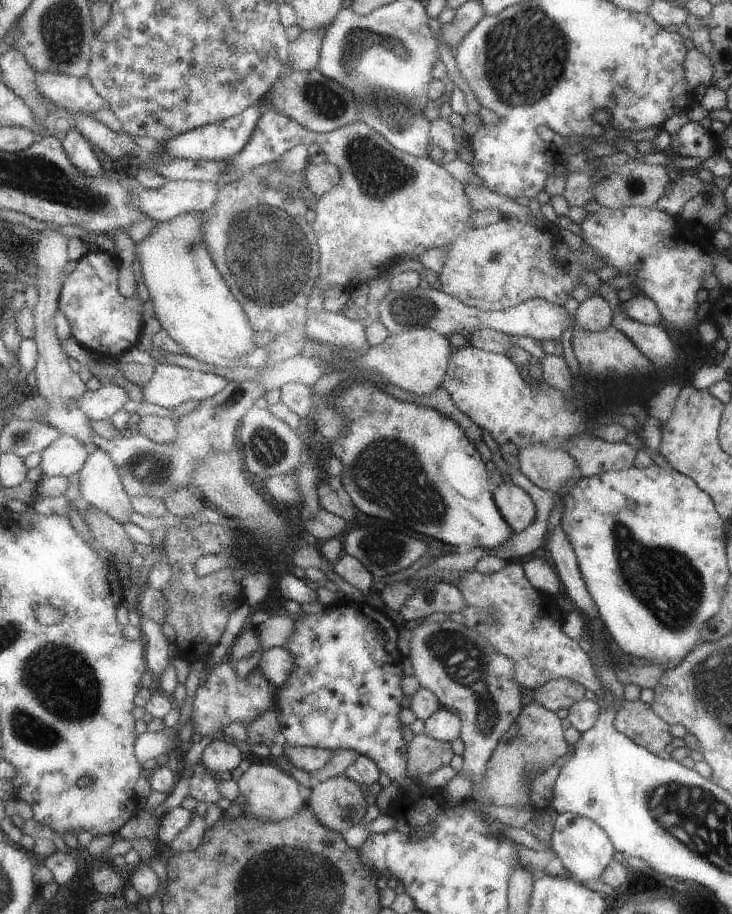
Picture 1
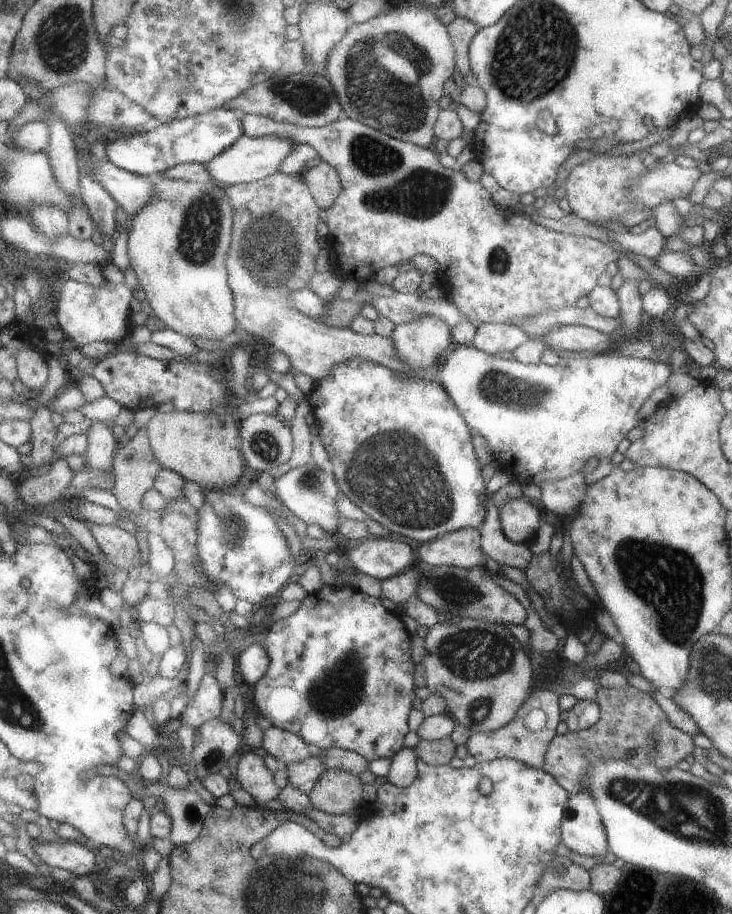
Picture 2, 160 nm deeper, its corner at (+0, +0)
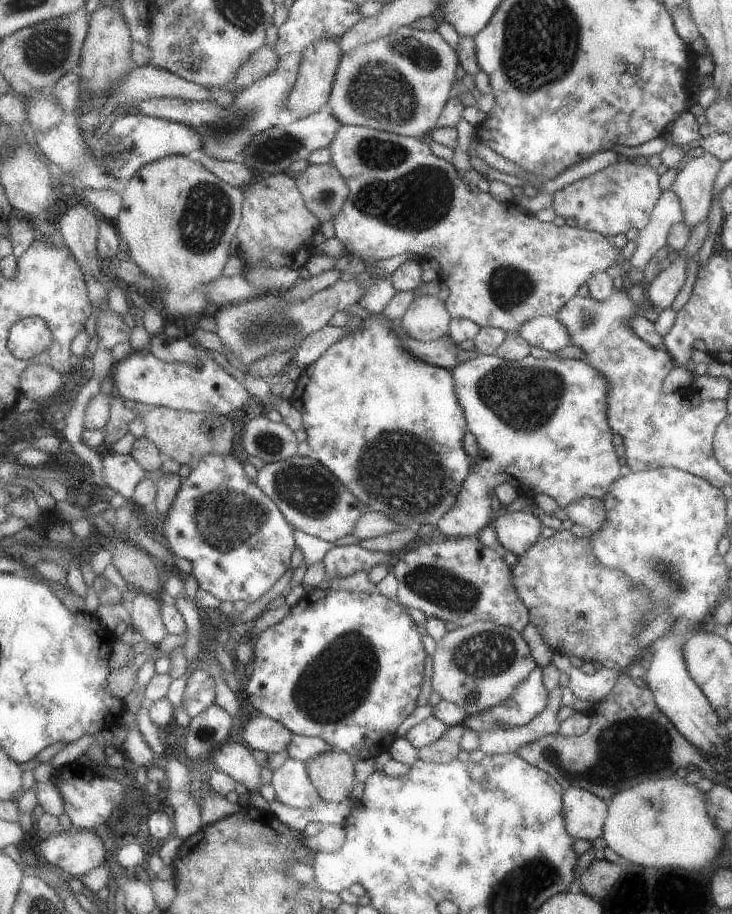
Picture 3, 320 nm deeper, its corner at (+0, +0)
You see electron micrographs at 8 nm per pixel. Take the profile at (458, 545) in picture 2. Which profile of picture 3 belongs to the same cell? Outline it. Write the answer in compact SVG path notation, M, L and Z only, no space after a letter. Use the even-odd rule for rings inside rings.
M479 354L476 358L459 364L451 372L456 383L457 398L460 399L460 404L463 406L467 418L469 418L469 432L473 432L477 436L481 452L479 452L479 460L473 466L473 474L477 478L473 478L473 474L469 474L469 480L461 486L460 500L457 501L457 506L453 506L452 510L449 510L449 514L445 514L445 518L441 518L441 522L437 526L436 534L439 537L445 539L477 538L479 532L485 526L492 525L491 516L493 516L493 510L491 510L491 502L493 502L493 498L491 498L489 490L493 492L497 486L501 486L505 482L512 483L516 492L526 497L532 497L536 494L552 497L562 509L565 509L565 506L569 506L571 502L576 502L579 498L592 497L603 499L609 494L609 486L612 486L613 482L620 478L622 459L615 454L615 446L613 446L613 434L615 432L609 428L609 422L607 422L607 384L603 380L601 370L597 370L597 366L591 366L589 362L584 362L582 359L569 360L558 356L553 356L553 358L549 359L539 359L531 355L523 358L523 360L511 361L504 360L496 355Z

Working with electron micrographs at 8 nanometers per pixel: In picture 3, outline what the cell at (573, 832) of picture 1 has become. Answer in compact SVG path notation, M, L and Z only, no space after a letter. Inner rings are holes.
M569 788L564 796L565 828L575 840L593 842L603 834L607 802L589 790Z

